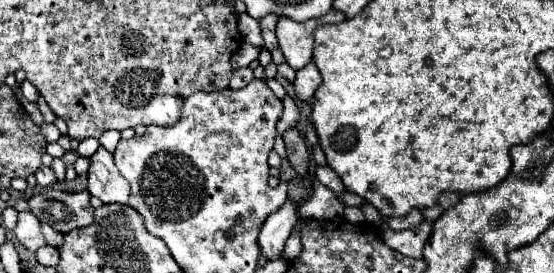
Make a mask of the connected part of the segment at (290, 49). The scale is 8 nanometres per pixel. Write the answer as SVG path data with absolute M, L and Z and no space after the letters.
M280 18L276 26L276 36L280 42L280 50L284 52L286 62L294 68L300 70L308 62L312 62L312 52L314 52L314 30L324 24L324 18L314 18L306 22L294 22L290 18Z

